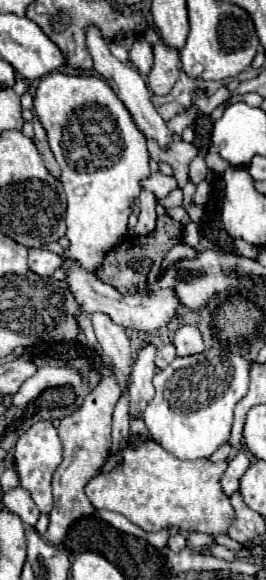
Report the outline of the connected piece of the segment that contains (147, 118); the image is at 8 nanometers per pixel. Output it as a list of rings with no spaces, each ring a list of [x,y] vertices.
[[[97,26],[85,28],[85,42],[87,42],[89,54],[91,54],[91,60],[93,60],[93,70],[109,82],[109,86],[113,88],[113,92],[119,96],[119,100],[127,106],[127,110],[129,110],[131,116],[135,118],[135,124],[139,126],[139,130],[141,130],[145,136],[151,136],[153,140],[157,140],[161,146],[169,146],[173,140],[171,140],[171,136],[169,136],[167,124],[163,122],[163,118],[161,118],[161,116],[157,114],[157,110],[153,108],[153,104],[151,104],[151,100],[149,100],[147,84],[145,84],[145,80],[141,78],[141,74],[137,72],[137,68],[133,68],[133,66],[129,66],[129,64],[121,64],[121,62],[109,52],[109,42],[103,38],[103,34],[99,32]]]

